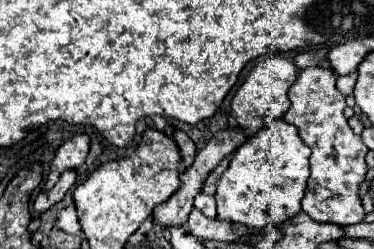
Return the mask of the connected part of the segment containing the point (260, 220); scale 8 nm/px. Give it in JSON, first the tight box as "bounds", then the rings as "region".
{"bounds":[215,119,309,229],"region":[[[283,119],[249,137],[231,155],[229,167],[215,183],[217,219],[235,221],[249,229],[265,229],[297,215],[309,179],[309,155],[309,147],[297,137],[297,127]]]}

